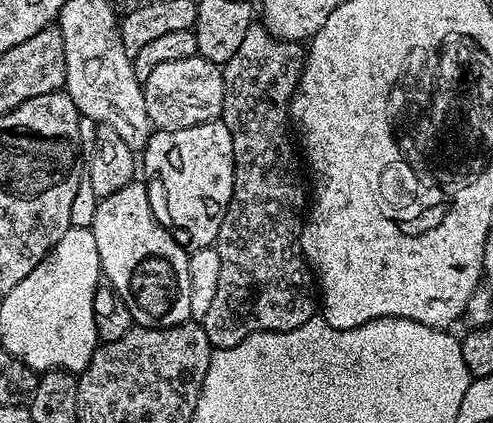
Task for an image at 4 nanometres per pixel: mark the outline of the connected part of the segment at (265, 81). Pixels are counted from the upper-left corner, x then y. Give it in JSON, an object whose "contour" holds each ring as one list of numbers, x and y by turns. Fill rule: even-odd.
{"contour":[[254,26,246,34,242,46,238,46,234,58,222,66,222,119,234,142,234,190,222,218,222,226,218,226,214,245,221,263,218,288,202,321,213,349,238,346,238,342,259,332,289,332,313,319,315,312,312,311,318,308,314,277,304,259,304,251,300,249,300,229,306,212,306,176,300,173,302,160,290,131,290,105,292,95,300,85,300,75,304,73,305,55,305,49,297,41,280,40,271,36,267,28]]}

